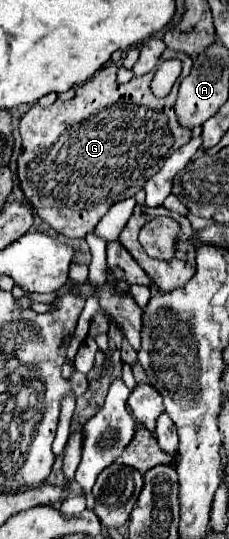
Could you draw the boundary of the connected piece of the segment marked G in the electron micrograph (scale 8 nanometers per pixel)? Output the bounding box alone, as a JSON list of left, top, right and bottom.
[18,48,192,238]

